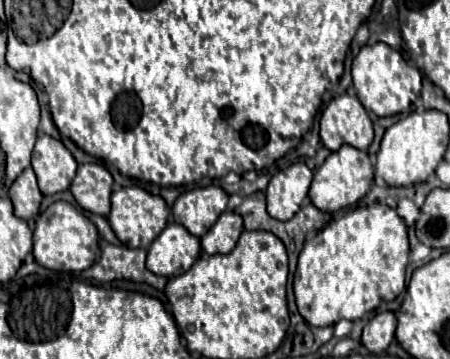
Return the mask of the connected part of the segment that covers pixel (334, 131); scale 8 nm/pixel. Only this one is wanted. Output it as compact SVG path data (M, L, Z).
M341 94L323 110L319 134L329 150L337 150L341 144L367 150L373 142L373 122L357 98Z

